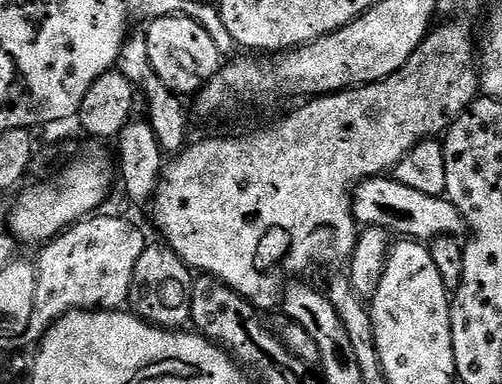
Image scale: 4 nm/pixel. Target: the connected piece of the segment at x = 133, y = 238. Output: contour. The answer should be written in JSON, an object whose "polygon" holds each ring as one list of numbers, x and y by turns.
{"polygon":[[99,217,78,221,70,229,64,229,53,241,47,242,38,250,39,261,34,262,37,279,36,306,43,310,44,326,51,326,72,309,113,309,122,310,128,304,130,283,141,253,149,246,149,239,131,221,123,217]]}

